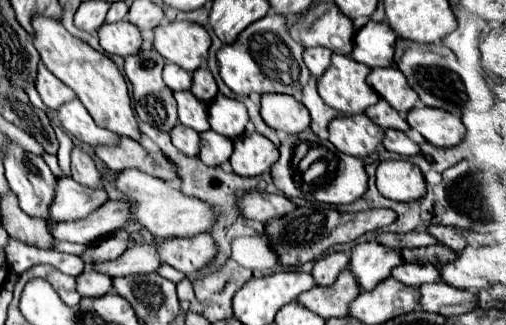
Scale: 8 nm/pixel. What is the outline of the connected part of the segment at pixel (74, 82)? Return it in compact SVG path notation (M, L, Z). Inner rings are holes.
M33 16L33 28L35 28L33 42L35 42L37 52L41 54L43 64L77 94L77 98L83 102L91 118L97 122L97 126L107 128L115 134L125 134L139 142L141 130L139 130L135 112L131 108L131 98L129 98L125 78L115 66L115 62L109 56L93 50L89 44L81 42L79 38L71 36L63 28L63 24L53 18Z

